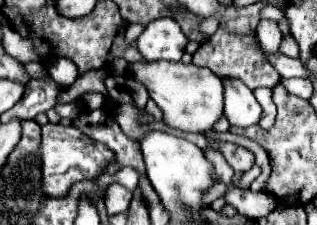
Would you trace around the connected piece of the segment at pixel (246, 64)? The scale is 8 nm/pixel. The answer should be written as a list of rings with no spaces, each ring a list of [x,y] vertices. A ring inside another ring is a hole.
[[[218,29],[214,33],[214,37],[210,37],[208,41],[204,41],[200,45],[200,49],[194,53],[194,63],[198,67],[208,67],[212,69],[216,75],[220,75],[222,79],[224,77],[234,77],[234,79],[240,79],[244,81],[250,89],[256,89],[256,87],[274,87],[280,79],[279,73],[272,67],[264,55],[256,49],[254,41],[250,41],[250,37],[234,37],[230,33],[226,33],[224,29]],[[264,71],[266,71],[266,79],[264,79]],[[272,79],[272,83],[268,83]]]

